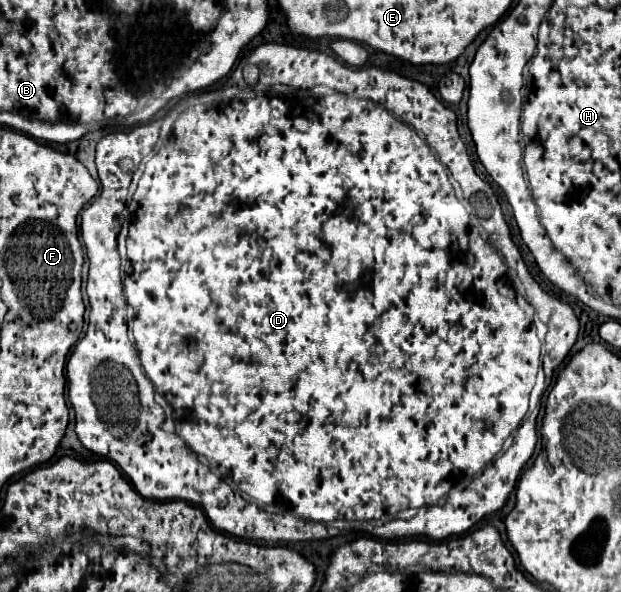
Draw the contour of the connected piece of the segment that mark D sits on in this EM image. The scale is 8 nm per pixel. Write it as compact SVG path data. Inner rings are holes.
M262 44L262 46L258 46L258 48L254 48L254 50L250 50L250 52L248 52L248 54L246 54L246 56L244 56L244 58L242 58L242 60L240 60L240 62L238 62L238 68L236 68L236 70L234 70L234 72L232 72L232 76L230 76L230 78L228 78L228 82L226 82L226 86L224 86L224 88L220 88L220 89L217 89L217 90L216 90L216 91L207 91L207 94L206 94L206 92L205 92L205 93L203 93L203 94L199 94L199 97L198 97L198 96L187 96L187 97L185 97L185 99L182 99L182 100L181 100L181 101L180 101L180 102L179 102L179 103L178 103L178 104L177 104L177 105L176 105L176 106L174 106L174 107L173 107L173 108L172 108L172 109L171 109L171 110L169 110L169 111L168 111L168 112L167 112L167 114L166 114L166 115L165 115L165 116L164 116L164 117L162 117L162 118L160 118L160 119L154 119L154 120L152 120L152 121L150 121L150 122L144 122L144 124L138 124L138 126L134 126L134 128L132 128L132 130L128 130L128 132L110 132L110 134L106 134L106 136L104 136L104 138L102 138L102 140L100 140L100 142L98 142L98 146L96 146L96 168L98 168L98 178L100 178L100 186L102 186L102 192L100 192L100 194L98 194L98 196L97 196L97 197L96 197L96 198L94 198L94 200L92 200L92 204L90 204L90 206L88 206L88 208L86 208L86 210L84 210L84 212L82 212L82 224L80 224L80 228L82 228L82 240L84 240L84 246L86 246L86 250L88 250L88 258L90 258L90 272L88 272L88 282L86 282L86 294L88 294L88 298L90 298L90 318L88 318L88 328L87 328L87 330L86 330L86 332L85 332L85 334L84 334L84 336L83 336L83 337L82 337L82 338L81 338L81 339L80 339L80 342L78 342L78 344L76 344L76 348L74 348L74 350L72 350L72 354L70 354L70 358L68 358L68 364L66 364L66 374L68 374L68 400L70 400L70 404L72 404L72 408L74 408L74 412L76 412L76 434L78 434L78 438L80 438L80 442L82 442L82 444L84 444L84 446L86 446L86 448L88 448L88 450L92 450L92 452L96 452L96 454L98 454L98 456L104 456L104 458L108 458L108 460L110 460L110 462L114 462L114 464L118 464L118 466L120 466L120 468L122 468L122 470L124 470L124 474L126 474L126 476L128 476L128 478L130 478L130 480L132 480L132 484L134 484L134 488L136 488L136 490L138 490L138 494L142 494L142 496L144 496L144 498L148 498L148 500L186 500L186 502L192 502L192 504L198 504L198 506L200 506L200 508L204 508L204 510L206 510L206 514L208 514L208 518L210 518L210 522L212 522L212 526L214 526L214 528L218 528L218 530L222 530L222 532L226 532L226 534L230 534L230 536L236 536L236 538L242 538L242 540L278 540L278 542L298 542L298 541L308 541L308 540L313 540L313 539L314 539L314 540L322 540L322 539L327 539L327 538L331 538L331 537L335 537L335 536L340 536L340 534L348 534L348 532L362 532L362 534L368 534L368 536L374 536L374 538L378 538L378 534L381 534L381 538L384 538L384 539L385 539L385 538L386 538L386 539L388 539L388 540L392 540L392 539L393 539L393 538L394 538L394 539L401 539L401 538L428 538L428 540L444 540L444 538L448 538L448 536L458 536L458 534L464 534L464 532L466 532L466 530L470 530L470 528L472 528L472 526L474 526L474 524L476 524L476 522L478 522L478 520L480 520L480 518L482 518L482 516L486 516L486 514L492 514L492 512L496 512L496 510L500 510L500 508L502 508L502 506L504 506L504 504L506 504L506 500L508 500L508 494L510 494L510 492L512 492L512 488L514 488L514 484L516 484L516 478L518 478L518 474L521 474L521 472L522 472L522 468L523 468L523 467L524 467L524 466L525 466L525 465L526 465L526 463L527 463L527 462L528 462L528 459L530 459L530 458L531 458L531 457L532 457L532 452L534 452L534 450L535 450L535 446L536 446L536 424L534 424L534 423L536 423L536 418L537 418L537 416L538 416L538 414L539 414L539 408L540 408L540 405L541 405L541 401L540 401L540 402L539 402L539 406L538 406L538 408L537 408L537 409L536 409L536 410L535 410L535 411L534 411L534 412L535 412L535 413L532 413L532 414L531 414L531 415L530 415L530 416L529 416L529 417L528 417L528 419L527 419L527 420L526 420L526 421L525 421L525 422L524 422L524 424L522 424L522 425L521 425L521 426L520 426L520 422L522 422L522 416L524 416L524 414L526 414L526 410L528 410L528 394L530 394L530 392L532 392L532 388L534 388L534 385L535 385L535 382L536 382L536 376L537 376L537 374L538 374L538 371L539 371L539 369L540 369L540 367L541 367L541 364L542 364L542 366L543 366L543 370L544 370L544 373L545 373L545 375L546 375L546 387L548 387L548 386L549 386L549 385L550 385L550 383L551 383L551 380L552 380L552 378L551 378L551 377L552 377L552 376L553 376L553 373L554 373L554 370L556 370L556 368L558 368L558 366L560 366L560 364L562 364L562 360L564 360L564 358L566 358L566 356L568 356L568 352L570 352L570 348L572 348L572 346L574 346L574 342L576 342L576 338L578 338L578 330L580 330L580 324L578 324L578 318L576 318L576 316L574 316L574 310L572 310L572 308L570 308L570 306L568 306L568 304L566 304L566 302L562 302L562 300L560 300L560 298L556 298L556 296L550 296L550 294L546 294L546 292L545 292L545 291L544 291L544 290L543 290L543 289L542 289L542 288L541 288L541 286L540 286L540 284L539 284L539 283L538 283L538 282L537 282L537 281L536 281L536 280L535 280L535 279L534 279L534 278L533 278L533 276L532 276L532 275L531 275L531 273L530 273L530 272L529 272L529 270L528 270L528 268L527 268L527 266L526 266L526 264L524 264L524 260L522 260L522 256L520 256L520 252L518 252L518 248L516 248L516 244L514 244L514 242L512 242L512 238L510 238L510 228L508 228L508 224L506 224L506 220L504 220L504 216L502 216L502 210L500 210L500 204L498 204L498 200L496 200L496 196L494 196L494 192L492 192L492 188L490 188L490 186L488 186L488 184L486 184L486 182L482 182L482 180L480 180L480 178L478 178L478 176L476 176L476 172L474 172L474 168L472 168L472 164L470 164L470 158L468 158L468 154L466 154L466 148L464 148L464 144L462 144L462 140L460 140L460 136L458 136L458 128L456 128L456 114L454 114L454 112L452 112L452 110L450 110L450 108L446 108L446 106L444 106L444 104L442 104L442 102L440 102L440 100L436 100L436 96L434 96L434 94L432 94L432 92L430 92L430 90L428 90L428 88L426 88L426 86L424 86L424 84L420 84L420 82L416 82L416 80L408 80L408 78L402 78L402 76L398 76L398 74L394 74L394 72L386 72L386 70L380 70L380 68L360 68L360 70L354 70L354 68L350 68L350 66L346 66L346 64L344 64L344 62L340 62L340 60L336 60L336 58L332 58L332 56L328 56L328 54L322 54L322 52L318 52L318 50L308 50L308 48L296 48L296 46L288 46L288 44ZM246 64L256 64L256 66L258 66L258 68L260 68L260 80L258 80L258 82L256 82L256 84L254 84L254 86L250 86L250 84L246 84L246 82L244 82L244 78L242 78L242 69L243 69L243 68L242 68L242 66L246 66ZM232 86L234 86L234 88L238 88L238 92L236 92L236 94L234 94L234 96L228 96L228 94L224 94L224 88L232 88ZM129 197L130 197L130 198L131 198L131 199L134 199L134 200L136 200L136 202L138 202L138 210L136 210L136 212L134 212L134 216L132 216L132 218L131 218L131 219L129 219L129 220L127 220L127 222L128 222L128 225L129 225L129 226L128 226L128 225L126 225L126 217L125 217L125 213L126 213L126 208L127 208L127 200L128 200L128 198L129 198ZM210 198L212 198L212 203L211 203L211 211L206 211L206 202L210 202ZM122 241L123 241L123 242L126 242L126 250L127 250L127 252L126 252L126 253L127 253L127 254L126 254L126 260L125 260L125 262L124 262L124 263L123 263L123 262L122 262L122 261L121 261L121 265L120 265L120 253L119 253L119 248L118 248L118 247L119 247L119 245L121 245L121 242L122 242ZM532 306L534 306L534 308L536 308L536 314L538 314L538 318L540 318L540 320L542 320L542 322L544 322L544 324L546 324L546 326L548 326L548 334L546 334L546 342L544 342L544 355L543 355L543 358L542 358L542 361L543 361L543 362L542 362L542 361L541 361L541 357L540 357L540 356L541 356L541 346L542 346L542 342L540 342L540 340L539 340L539 338L538 338L538 336L537 336L537 334L536 334L536 328L534 328L534 308L532 308ZM518 426L520 426L520 427L519 427L519 429L518 429L518 430L517 430L517 432L516 432L516 434L515 434L515 437L514 437L514 438L515 438L515 442L514 442L514 443L513 443L513 444L512 444L512 448L509 448L509 449L508 449L508 450L507 450L507 451L506 451L506 452L505 452L505 453L504 453L504 454L503 454L503 455L502 455L502 456L500 456L500 457L499 457L499 458L497 458L497 459L496 459L496 460L495 460L495 461L494 461L494 462L492 462L492 464L490 464L490 465L489 465L489 466L487 466L487 467L486 467L486 468L485 468L485 470L482 470L482 466L486 466L486 464L488 464L488 462L490 462L490 460L492 460L492 458L494 458L494 456L496 456L496 454L498 454L498 452L500 452L500 448L502 448L502 444L504 444L504 440L506 440L506 438L508 438L508 436L510 436L510 432L512 432L512 430L516 430L516 428L518 428Z

